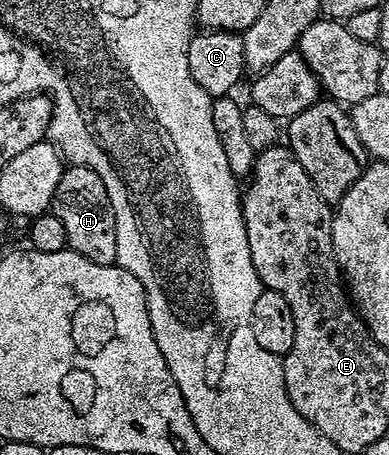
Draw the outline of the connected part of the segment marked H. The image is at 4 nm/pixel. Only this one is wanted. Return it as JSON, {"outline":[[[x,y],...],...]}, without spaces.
{"outline":[[[83,165],[69,166],[58,181],[58,189],[52,198],[50,211],[65,226],[68,247],[71,250],[98,265],[116,263],[116,214],[110,205],[110,193],[106,193],[106,185],[102,185],[102,177],[98,177],[94,169]]]}

